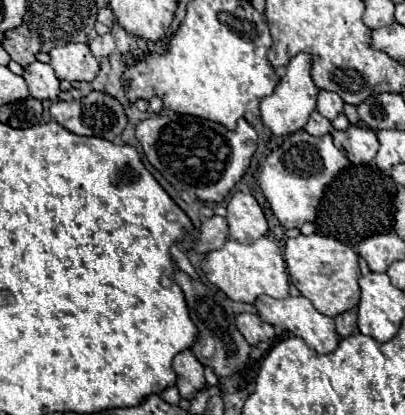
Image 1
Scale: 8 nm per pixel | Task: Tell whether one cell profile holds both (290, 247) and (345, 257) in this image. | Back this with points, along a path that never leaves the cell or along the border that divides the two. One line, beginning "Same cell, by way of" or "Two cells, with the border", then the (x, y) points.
Same cell, by way of (313, 254)

